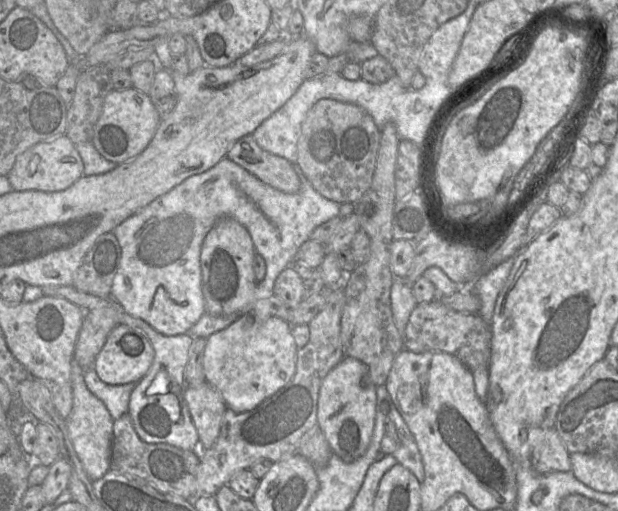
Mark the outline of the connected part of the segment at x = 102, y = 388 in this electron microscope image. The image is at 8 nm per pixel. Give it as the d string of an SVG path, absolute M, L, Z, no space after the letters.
M94 368L84 371L84 381L88 390L105 405L113 420L128 414L130 395L137 383L106 384L99 379Z

